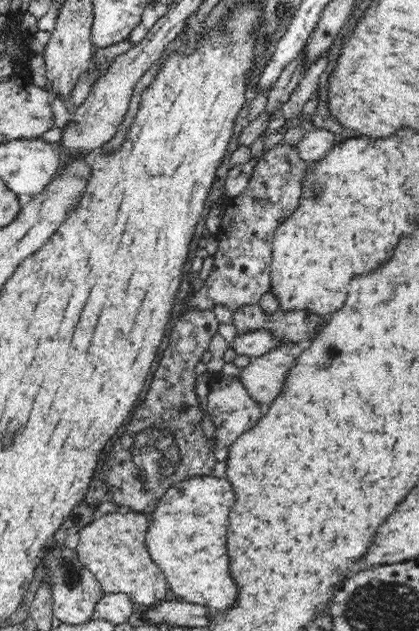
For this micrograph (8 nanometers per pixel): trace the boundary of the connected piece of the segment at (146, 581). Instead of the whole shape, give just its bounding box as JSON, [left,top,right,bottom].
[75,510,171,605]

